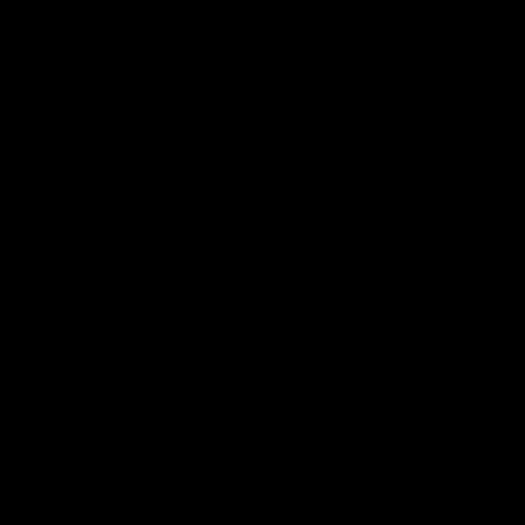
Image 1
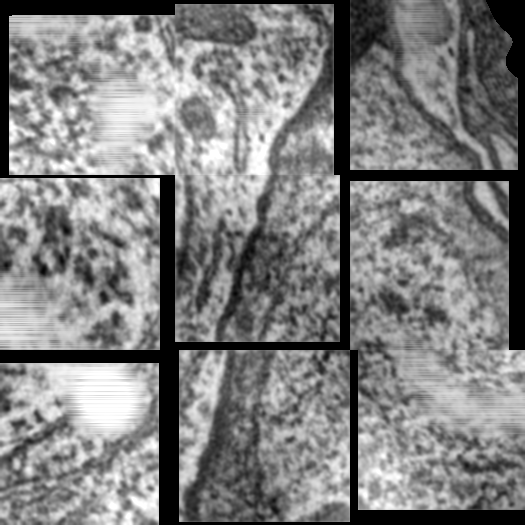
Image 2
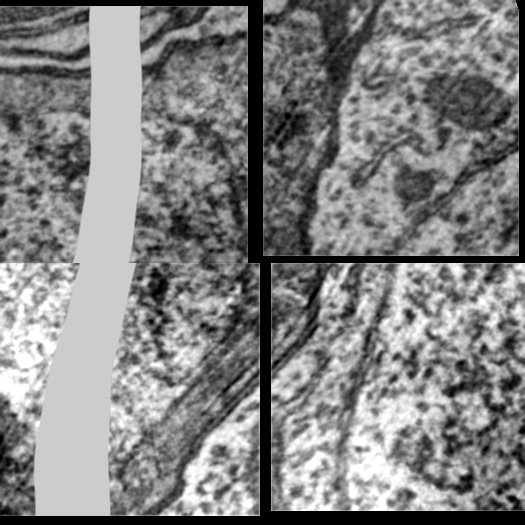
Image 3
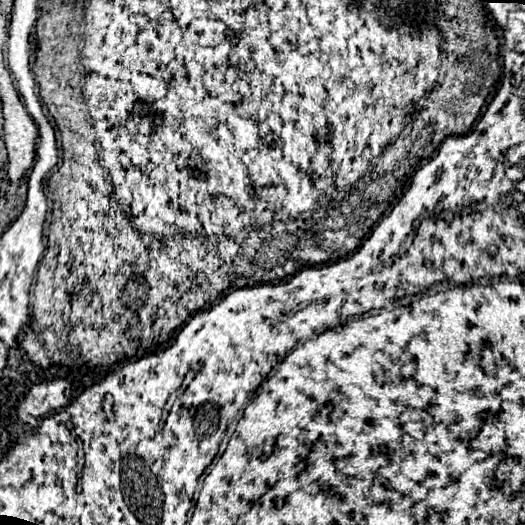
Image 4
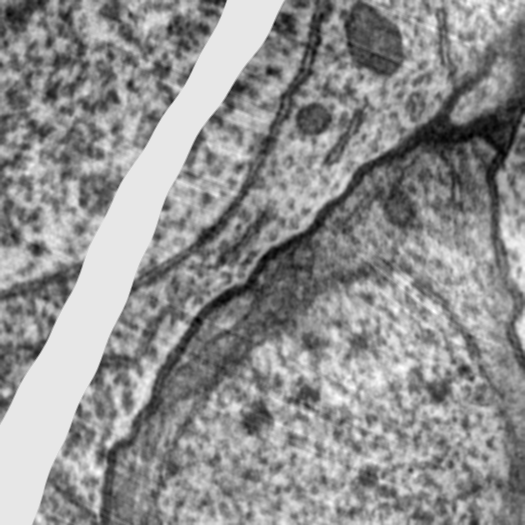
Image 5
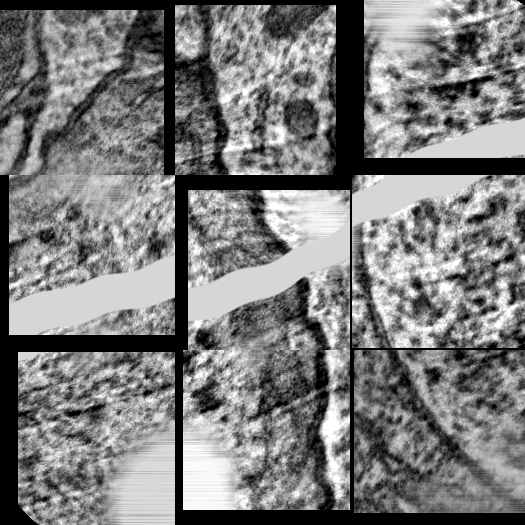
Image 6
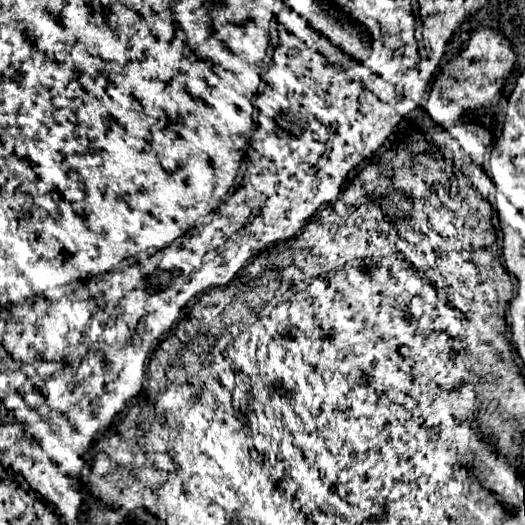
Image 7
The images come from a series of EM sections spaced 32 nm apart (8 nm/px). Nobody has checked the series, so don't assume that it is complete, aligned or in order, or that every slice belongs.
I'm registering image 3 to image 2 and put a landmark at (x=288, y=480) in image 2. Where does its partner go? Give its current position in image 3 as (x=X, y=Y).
(x=123, y=417)

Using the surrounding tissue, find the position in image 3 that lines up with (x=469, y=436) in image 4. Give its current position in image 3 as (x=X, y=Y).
(x=498, y=416)

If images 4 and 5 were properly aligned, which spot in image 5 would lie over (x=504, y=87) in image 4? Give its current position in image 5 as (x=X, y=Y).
(x=98, y=510)

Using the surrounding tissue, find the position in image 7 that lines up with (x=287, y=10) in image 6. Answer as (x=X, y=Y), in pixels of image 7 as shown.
(x=349, y=43)

